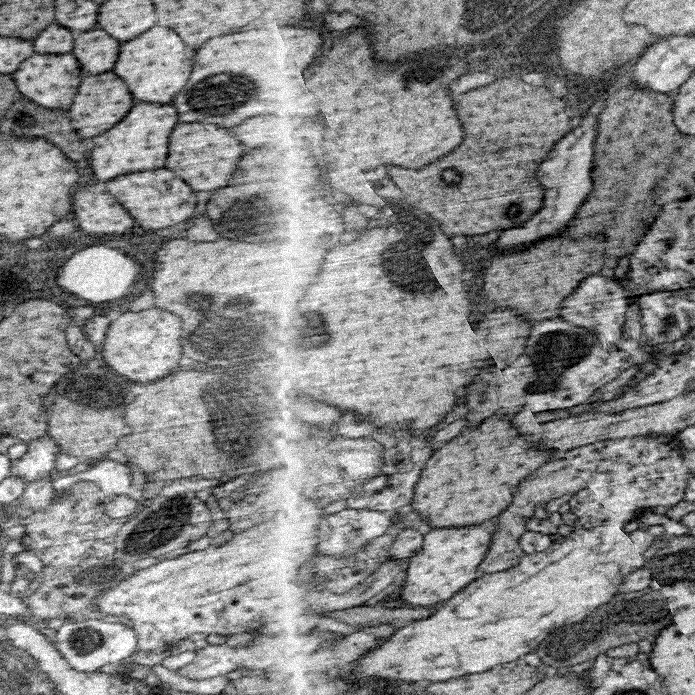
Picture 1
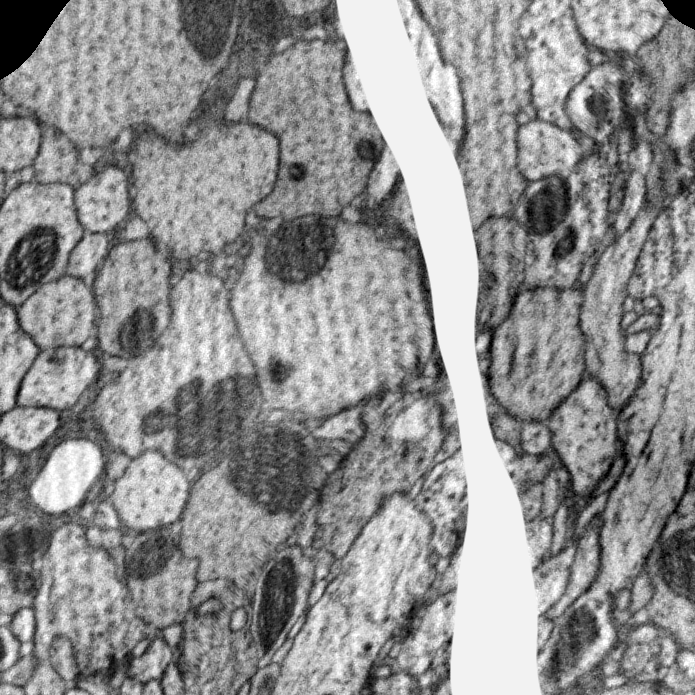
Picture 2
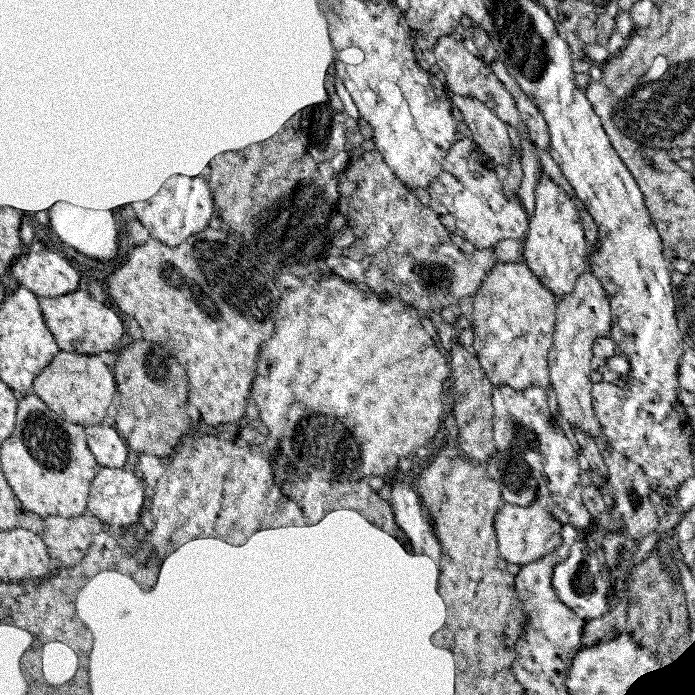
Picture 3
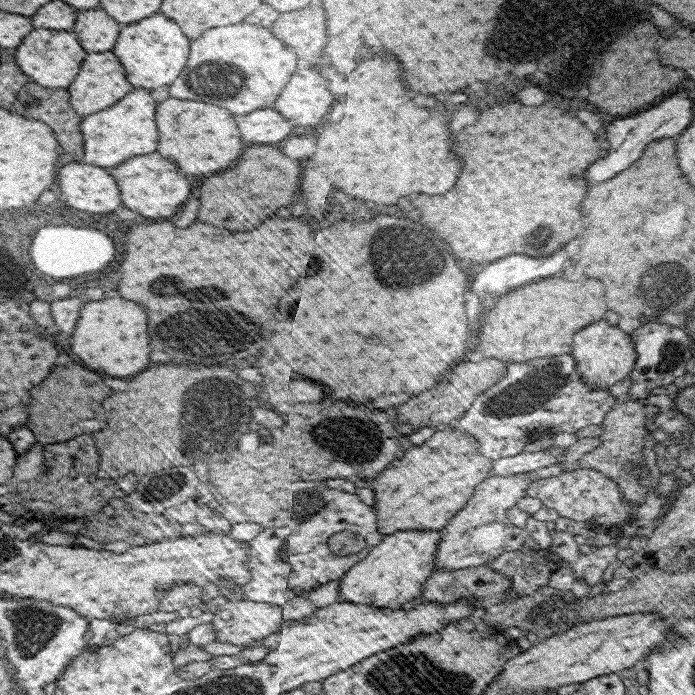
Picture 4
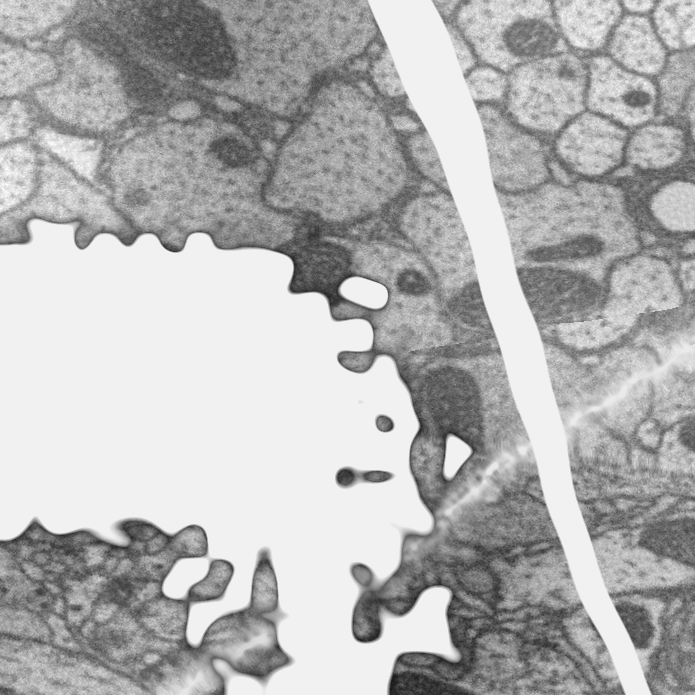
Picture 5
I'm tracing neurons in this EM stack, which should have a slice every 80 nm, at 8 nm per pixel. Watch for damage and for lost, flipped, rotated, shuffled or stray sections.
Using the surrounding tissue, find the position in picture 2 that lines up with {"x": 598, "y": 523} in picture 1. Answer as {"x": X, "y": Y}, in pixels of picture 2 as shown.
{"x": 669, "y": 284}

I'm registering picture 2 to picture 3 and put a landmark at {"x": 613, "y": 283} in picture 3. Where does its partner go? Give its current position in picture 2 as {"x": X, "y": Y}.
{"x": 645, "y": 403}

